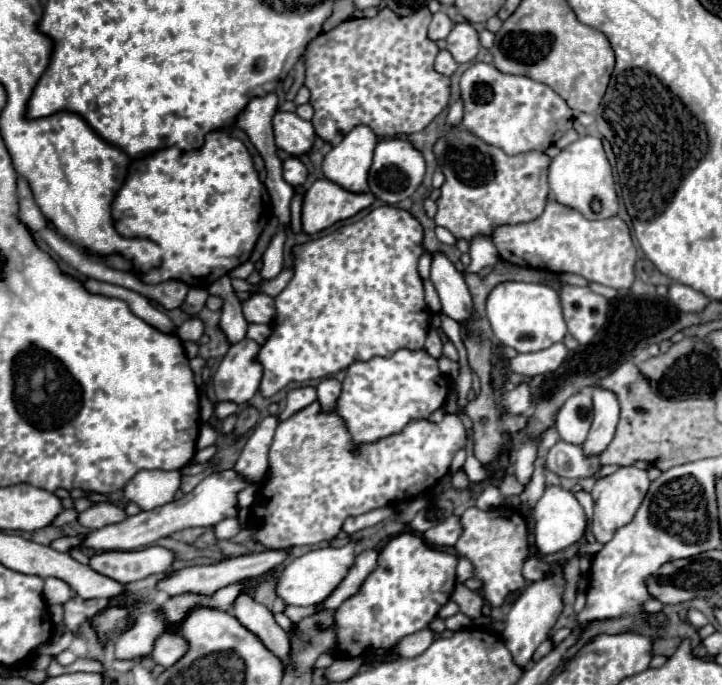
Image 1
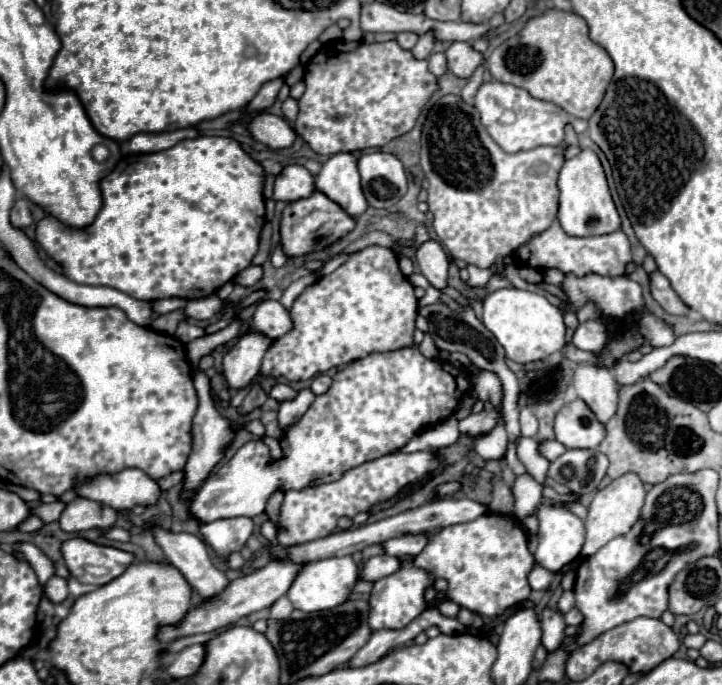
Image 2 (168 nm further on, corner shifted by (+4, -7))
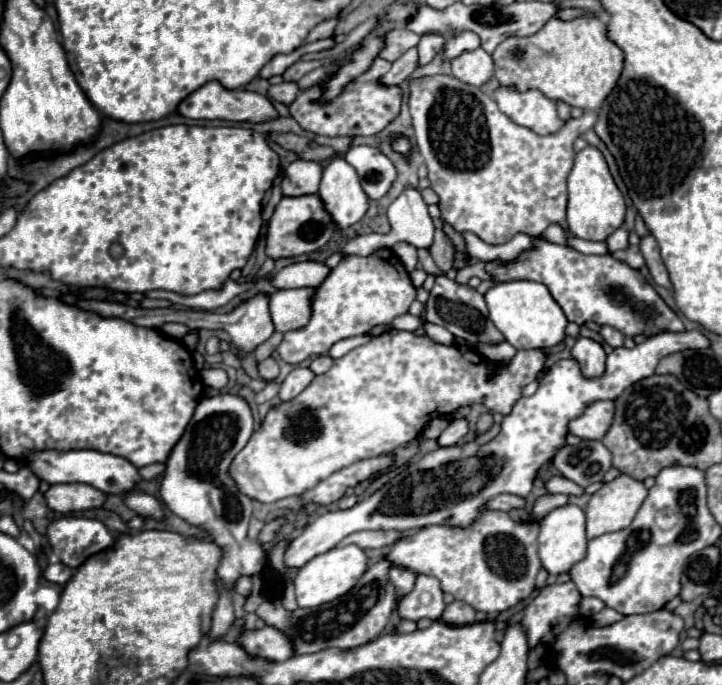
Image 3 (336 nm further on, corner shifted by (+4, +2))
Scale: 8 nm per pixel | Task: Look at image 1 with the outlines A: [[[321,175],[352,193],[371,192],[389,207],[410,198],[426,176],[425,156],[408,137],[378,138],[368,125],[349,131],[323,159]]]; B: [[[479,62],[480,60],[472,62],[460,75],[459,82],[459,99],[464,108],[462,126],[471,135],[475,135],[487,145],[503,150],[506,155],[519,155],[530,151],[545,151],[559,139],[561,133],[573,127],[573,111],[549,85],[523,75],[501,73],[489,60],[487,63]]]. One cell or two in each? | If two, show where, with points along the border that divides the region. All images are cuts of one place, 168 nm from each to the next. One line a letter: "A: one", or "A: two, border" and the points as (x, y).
A: two, border (380, 138), (373, 149), (371, 164), (368, 168), (367, 185), (370, 191)
B: one

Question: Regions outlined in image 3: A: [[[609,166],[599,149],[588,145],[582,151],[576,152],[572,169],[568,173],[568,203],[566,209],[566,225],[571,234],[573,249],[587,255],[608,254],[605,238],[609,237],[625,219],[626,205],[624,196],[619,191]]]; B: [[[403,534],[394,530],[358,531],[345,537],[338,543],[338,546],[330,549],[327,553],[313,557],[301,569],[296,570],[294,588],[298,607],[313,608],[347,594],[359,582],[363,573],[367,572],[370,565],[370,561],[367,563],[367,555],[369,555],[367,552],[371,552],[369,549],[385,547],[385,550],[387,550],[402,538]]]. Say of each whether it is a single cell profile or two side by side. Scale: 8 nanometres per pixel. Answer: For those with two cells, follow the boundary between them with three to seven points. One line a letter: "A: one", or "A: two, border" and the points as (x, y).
A: two, border (571, 237), (578, 236), (586, 240), (601, 240), (603, 242)
B: two, border (338, 546), (354, 543), (367, 551)

